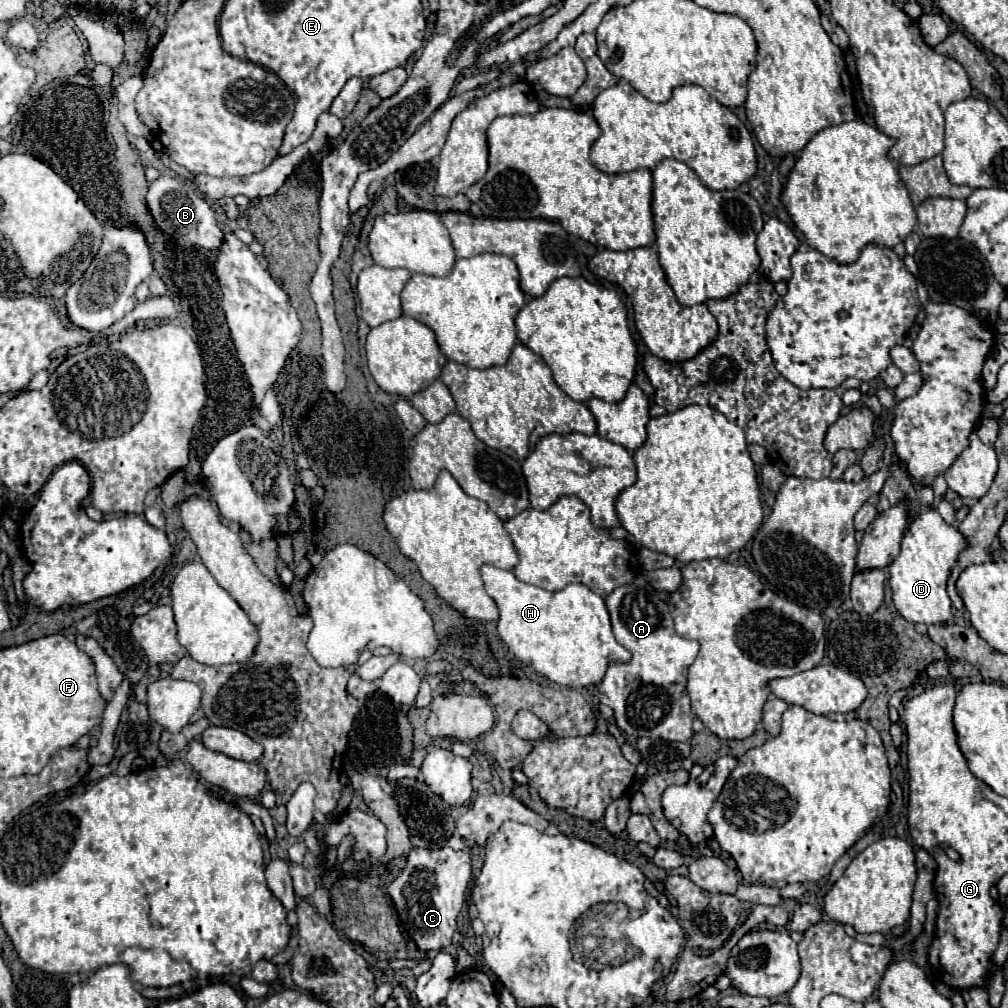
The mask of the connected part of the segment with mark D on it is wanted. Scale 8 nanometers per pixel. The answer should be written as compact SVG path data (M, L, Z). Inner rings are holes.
M920 508L902 540L900 554L888 564L888 586L898 614L910 622L942 624L952 620L952 604L946 594L946 578L958 552L962 550L962 536L958 530L942 520L936 508Z

